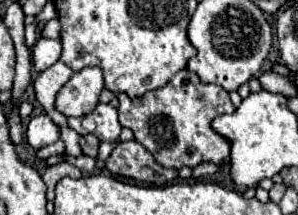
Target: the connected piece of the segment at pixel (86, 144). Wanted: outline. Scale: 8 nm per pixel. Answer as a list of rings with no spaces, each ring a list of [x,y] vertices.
[[[88,134],[88,136],[82,136],[82,138],[80,138],[80,148],[82,148],[82,152],[84,152],[86,156],[96,158],[98,146],[100,146],[100,140],[98,140],[96,136],[92,136],[92,134]]]

